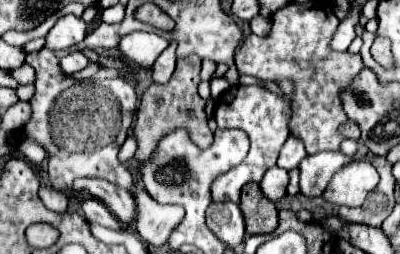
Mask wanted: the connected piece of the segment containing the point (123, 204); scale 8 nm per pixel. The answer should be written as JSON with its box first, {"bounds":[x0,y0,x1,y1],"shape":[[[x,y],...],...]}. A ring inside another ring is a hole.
{"bounds":[72,178,136,226],"shape":[[[78,178],[74,180],[72,190],[88,192],[90,196],[104,202],[122,224],[132,226],[132,220],[136,218],[136,202],[132,200],[132,194],[128,190],[98,178]]]}

